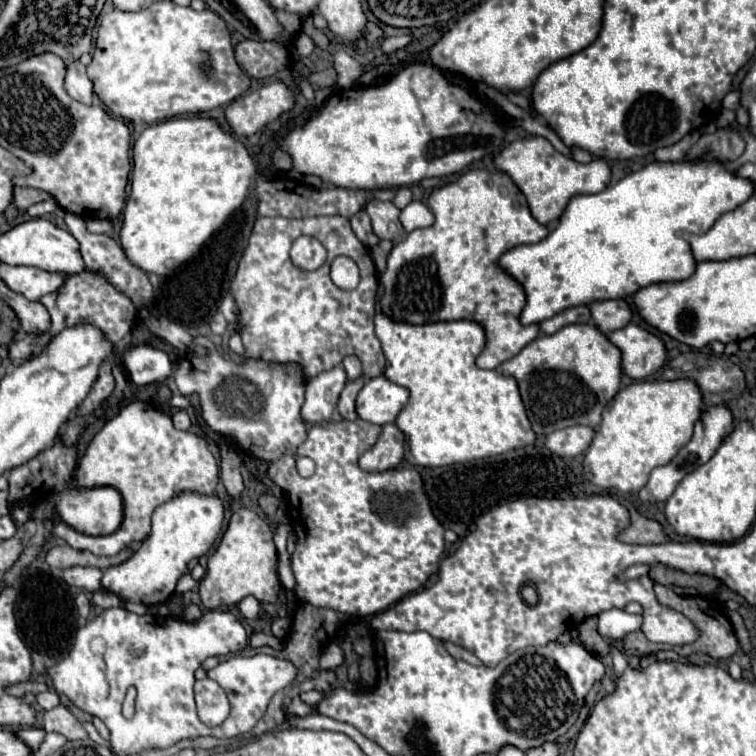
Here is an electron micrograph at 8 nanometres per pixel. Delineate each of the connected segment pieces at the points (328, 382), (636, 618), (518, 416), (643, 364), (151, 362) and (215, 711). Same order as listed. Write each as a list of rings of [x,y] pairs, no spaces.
[[[332,367],[312,377],[306,383],[306,401],[302,405],[302,419],[308,423],[324,423],[332,417],[338,397],[348,377],[344,367]]]
[[[610,609],[598,615],[598,632],[603,637],[619,640],[618,630],[636,631],[640,629],[640,625],[642,625],[642,615],[632,615],[622,609]]]
[[[384,313],[374,315],[376,337],[382,343],[386,357],[386,377],[410,391],[406,407],[396,417],[396,425],[404,431],[408,441],[406,461],[420,467],[444,467],[452,463],[464,463],[470,459],[482,459],[506,453],[510,449],[526,447],[534,443],[534,431],[526,417],[518,381],[506,377],[500,371],[482,371],[476,365],[476,357],[486,347],[486,331],[476,321],[438,321],[424,325],[410,325],[394,321]]]
[[[634,323],[608,333],[608,339],[620,347],[622,369],[636,381],[656,375],[666,363],[664,341]]]
[[[134,345],[124,349],[122,363],[136,385],[166,381],[172,371],[168,355],[152,345]]]
[[[200,679],[194,685],[194,695],[196,695],[196,705],[198,705],[198,717],[206,725],[220,725],[228,713],[230,713],[230,703],[226,699],[224,689],[212,681],[212,679]]]

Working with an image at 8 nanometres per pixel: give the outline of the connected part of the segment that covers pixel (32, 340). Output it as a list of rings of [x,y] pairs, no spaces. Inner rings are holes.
[[[18,331],[14,341],[10,343],[10,357],[12,361],[24,361],[34,353],[34,345],[36,345],[38,337],[36,335],[28,335],[24,331]]]

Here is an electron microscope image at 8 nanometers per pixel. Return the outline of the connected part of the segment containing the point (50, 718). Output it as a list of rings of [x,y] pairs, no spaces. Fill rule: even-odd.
[[[56,705],[54,709],[48,709],[44,713],[42,725],[46,731],[62,733],[66,739],[86,739],[88,737],[84,725],[64,705]]]

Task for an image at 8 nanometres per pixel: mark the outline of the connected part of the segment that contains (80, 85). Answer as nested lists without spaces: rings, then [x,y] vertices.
[[[74,61],[68,65],[68,73],[66,73],[66,89],[68,93],[84,103],[84,105],[92,105],[94,103],[94,89],[92,89],[92,81],[86,75],[86,67],[80,61]]]

